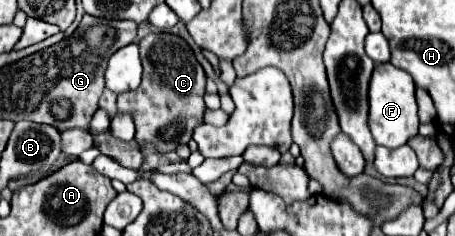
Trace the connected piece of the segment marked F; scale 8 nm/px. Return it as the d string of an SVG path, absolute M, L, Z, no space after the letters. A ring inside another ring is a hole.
M381 63L373 69L373 77L369 83L369 127L375 143L389 149L405 145L419 131L415 83L411 75L391 63Z

